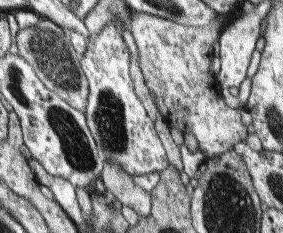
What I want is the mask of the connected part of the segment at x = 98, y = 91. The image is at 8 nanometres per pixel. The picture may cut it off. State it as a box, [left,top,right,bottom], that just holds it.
[81,23,169,178]

